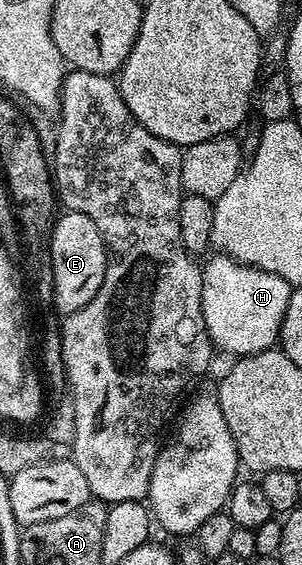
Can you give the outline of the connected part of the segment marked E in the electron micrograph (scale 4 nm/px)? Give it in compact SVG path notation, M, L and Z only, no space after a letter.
M64 211L54 221L51 230L50 252L53 262L53 282L51 295L53 308L59 314L81 310L101 290L101 282L107 269L107 248L103 245L97 226L93 226L93 218L85 218L85 214Z

